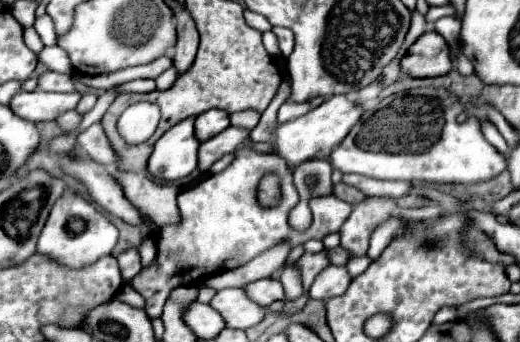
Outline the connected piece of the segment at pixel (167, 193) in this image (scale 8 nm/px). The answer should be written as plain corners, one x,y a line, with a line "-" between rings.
115,170
111,172
115,180
119,180
127,200
139,208
145,216
149,216
157,228
165,224
175,224
179,220
177,212
177,194
179,186
175,184
159,184
147,174
137,174
137,172
121,172

